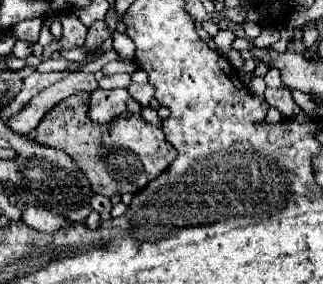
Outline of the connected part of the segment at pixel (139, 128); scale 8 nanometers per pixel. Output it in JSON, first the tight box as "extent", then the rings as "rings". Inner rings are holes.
{"extent":[33,94,177,196],"rings":[[[75,94],[49,110],[39,122],[33,140],[63,150],[83,170],[91,182],[91,192],[101,196],[113,194],[135,194],[149,180],[157,178],[177,156],[171,150],[165,134],[159,126],[145,122],[139,114],[115,118],[115,122],[97,124],[87,118],[87,98],[91,94]]]}

